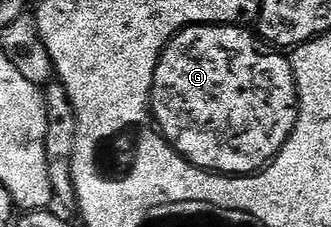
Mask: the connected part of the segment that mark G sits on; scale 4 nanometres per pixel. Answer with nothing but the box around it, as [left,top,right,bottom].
[151,25,298,169]

